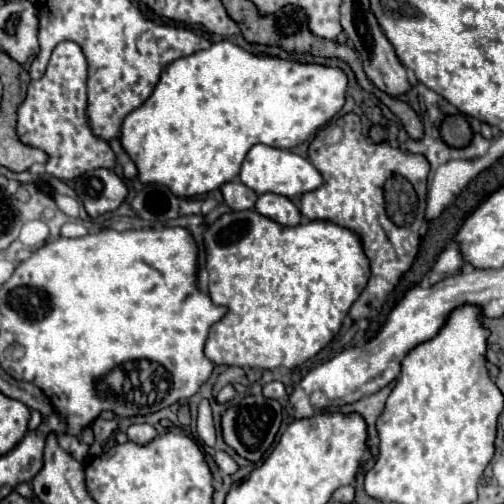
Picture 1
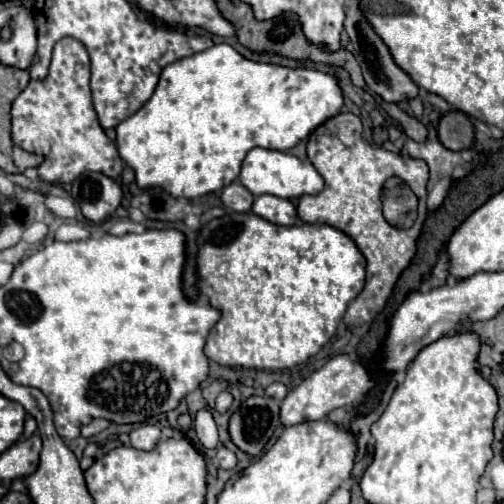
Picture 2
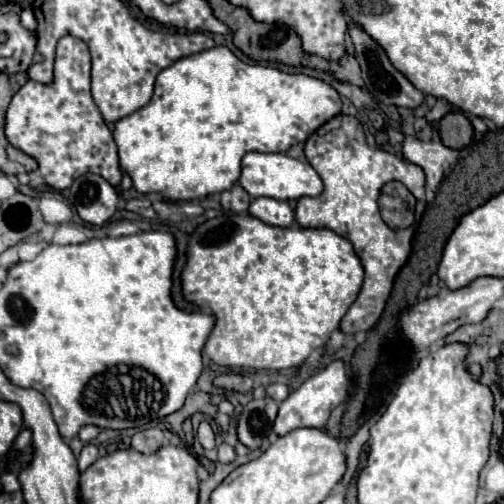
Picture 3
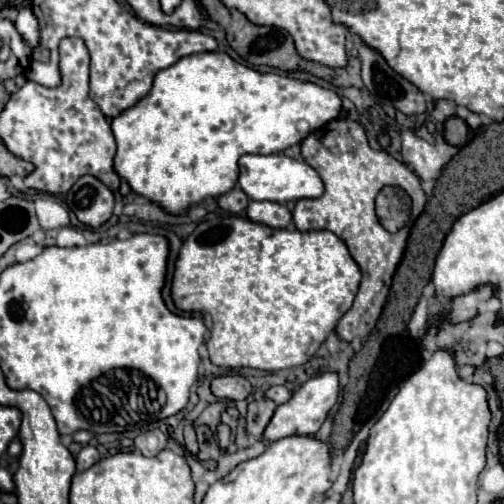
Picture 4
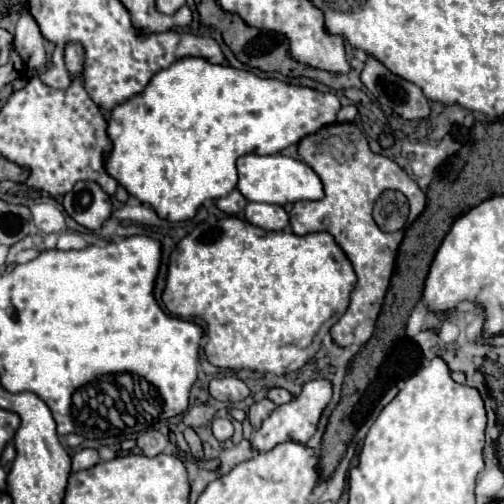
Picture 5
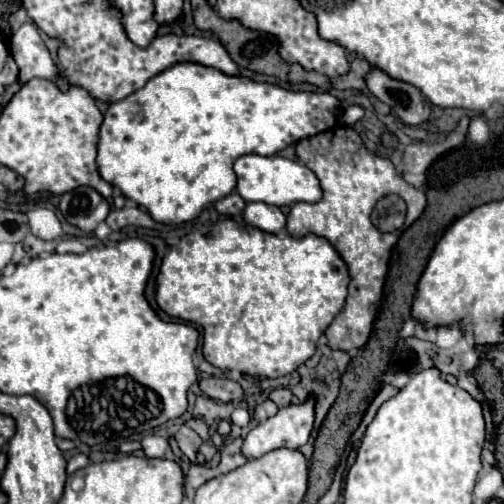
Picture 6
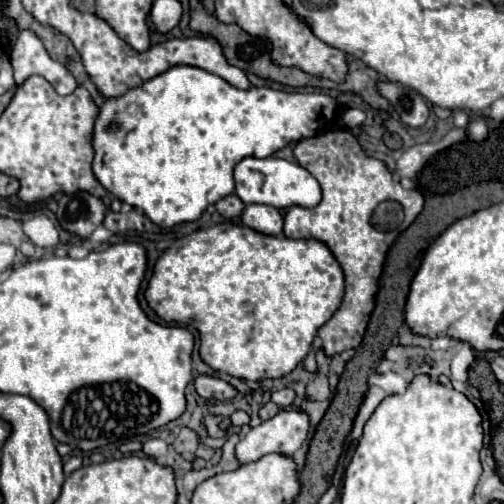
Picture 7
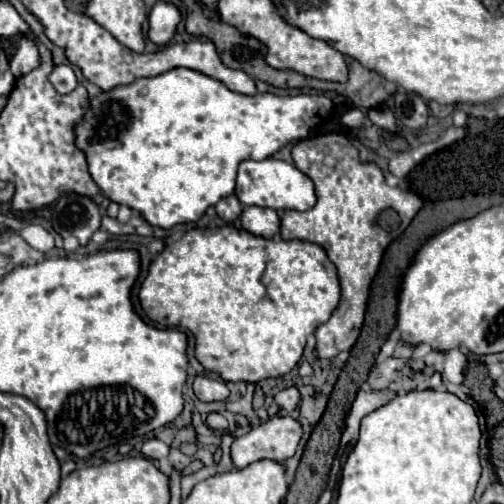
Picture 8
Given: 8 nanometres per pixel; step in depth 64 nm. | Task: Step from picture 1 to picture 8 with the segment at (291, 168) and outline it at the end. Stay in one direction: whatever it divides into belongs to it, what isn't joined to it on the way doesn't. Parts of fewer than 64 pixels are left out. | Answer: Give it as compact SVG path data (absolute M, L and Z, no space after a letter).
M266 158L266 160L242 160L238 166L236 178L236 198L242 206L264 206L272 210L308 210L316 204L314 184L302 174L294 164L284 160Z

